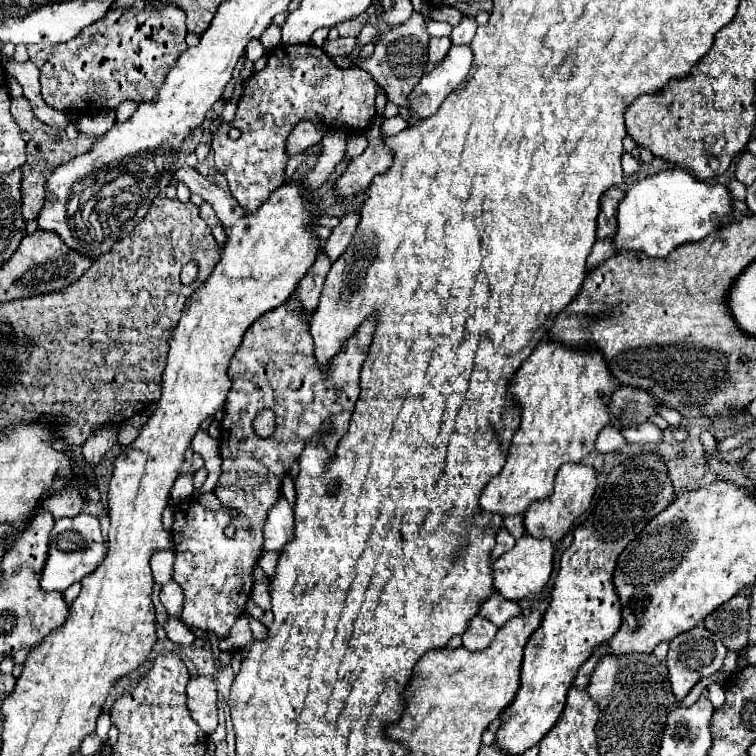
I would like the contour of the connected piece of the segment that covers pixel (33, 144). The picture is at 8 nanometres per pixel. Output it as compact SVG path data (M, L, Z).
M25 97L11 101L11 115L17 121L17 125L21 127L21 131L27 131L31 135L31 141L27 143L27 163L23 165L23 177L21 177L21 211L23 211L25 221L33 221L41 211L41 205L45 199L45 181L49 179L53 169L71 161L77 155L89 151L91 145L95 143L95 139L87 137L87 135L79 135L73 141L67 139L67 133L63 129L55 129L55 127L49 127L39 121L33 115L33 109Z

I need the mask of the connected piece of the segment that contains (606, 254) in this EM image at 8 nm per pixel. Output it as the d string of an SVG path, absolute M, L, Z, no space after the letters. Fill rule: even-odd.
M611 239L597 241L591 255L587 257L587 271L595 269L597 265L601 265L601 261L607 261L611 255L613 255L613 241Z

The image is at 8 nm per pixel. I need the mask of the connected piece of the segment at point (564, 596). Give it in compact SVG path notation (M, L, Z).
M641 453L611 469L593 511L585 523L575 529L571 547L561 555L551 603L543 615L541 627L525 645L521 687L515 701L503 711L503 725L497 731L495 743L501 749L523 755L557 723L577 669L601 643L607 643L617 633L617 627L621 627L621 603L613 585L617 557L673 499L675 489L661 455Z

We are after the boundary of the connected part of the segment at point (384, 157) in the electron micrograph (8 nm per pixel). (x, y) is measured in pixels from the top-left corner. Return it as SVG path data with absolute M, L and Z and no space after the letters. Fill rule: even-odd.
M379 93L377 95L377 117L375 117L373 125L369 125L369 129L365 131L369 145L363 155L359 155L357 159L353 159L347 165L347 171L341 175L341 179L337 183L335 191L341 199L345 199L357 191L365 191L371 185L373 177L379 173L385 173L393 163L393 151L389 151L389 147L383 143L385 135L381 133L385 105L387 105L387 97L385 97L385 93Z

